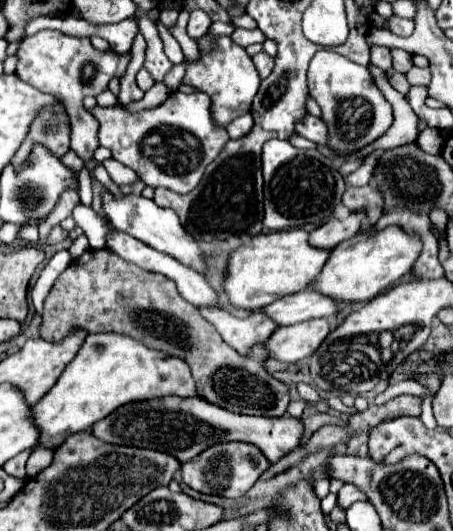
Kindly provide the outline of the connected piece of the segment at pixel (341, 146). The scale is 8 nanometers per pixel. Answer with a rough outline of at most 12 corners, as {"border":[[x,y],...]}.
{"border":[[319,50],[309,94],[329,150],[353,154],[393,122],[365,66]]}

